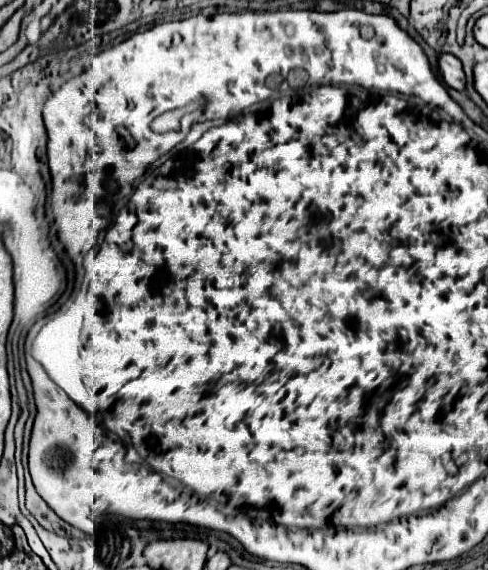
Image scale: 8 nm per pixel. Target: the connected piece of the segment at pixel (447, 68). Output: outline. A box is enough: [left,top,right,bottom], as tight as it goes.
[439,55,465,91]

